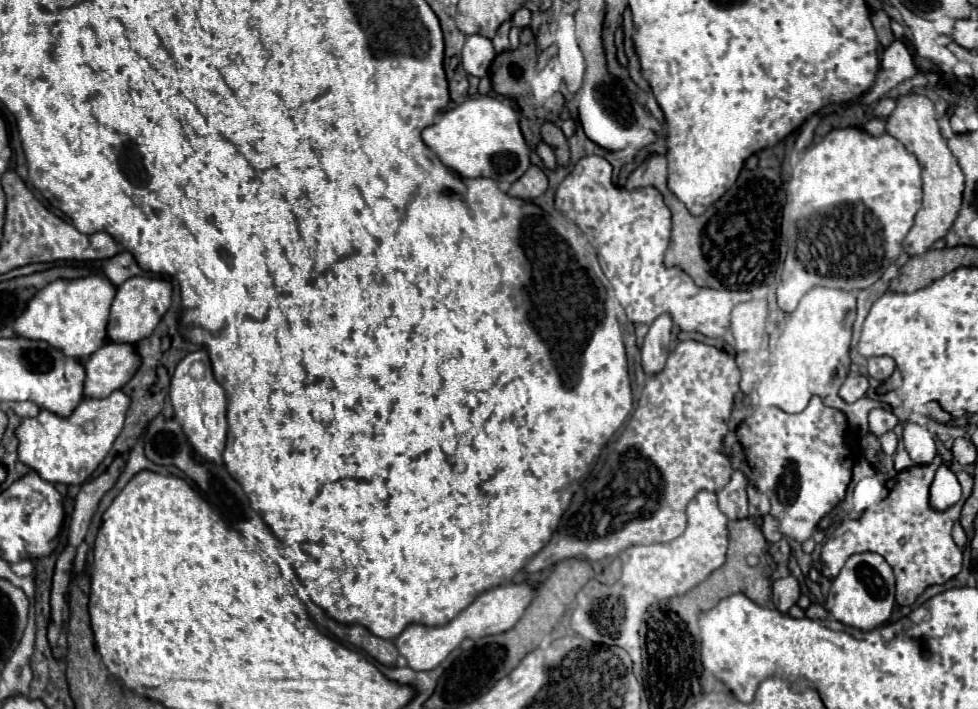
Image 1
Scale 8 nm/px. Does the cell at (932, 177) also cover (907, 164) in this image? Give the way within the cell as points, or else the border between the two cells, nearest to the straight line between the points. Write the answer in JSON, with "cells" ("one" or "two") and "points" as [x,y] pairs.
{"cells":"two","points":[[886,133],[900,140],[905,145],[905,148],[917,157],[919,164],[921,164],[923,201],[921,209],[915,216],[913,228],[911,228]]}

